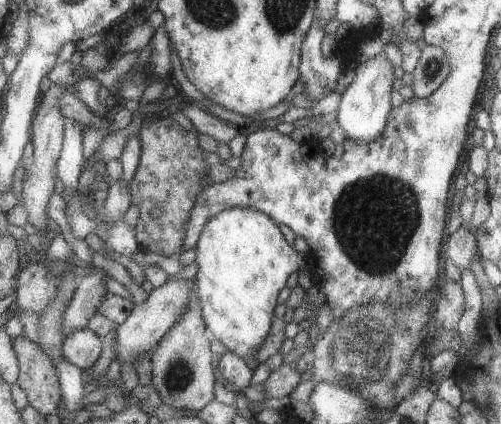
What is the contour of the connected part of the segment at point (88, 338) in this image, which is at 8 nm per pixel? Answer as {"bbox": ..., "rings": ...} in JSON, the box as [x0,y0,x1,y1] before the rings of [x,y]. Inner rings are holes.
{"bbox":[61,328,100,371],"rings":[[[88,328],[74,330],[63,338],[61,346],[62,356],[70,363],[84,371],[90,369],[100,355],[100,340]]]}

